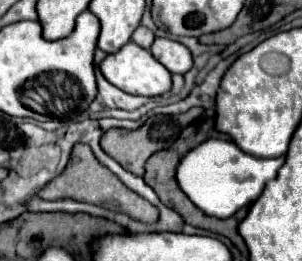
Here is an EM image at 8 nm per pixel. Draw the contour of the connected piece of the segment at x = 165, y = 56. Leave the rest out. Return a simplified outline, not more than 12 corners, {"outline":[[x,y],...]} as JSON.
{"outline":[[156,38],[150,52],[172,74],[186,74],[192,54],[170,38]]}

